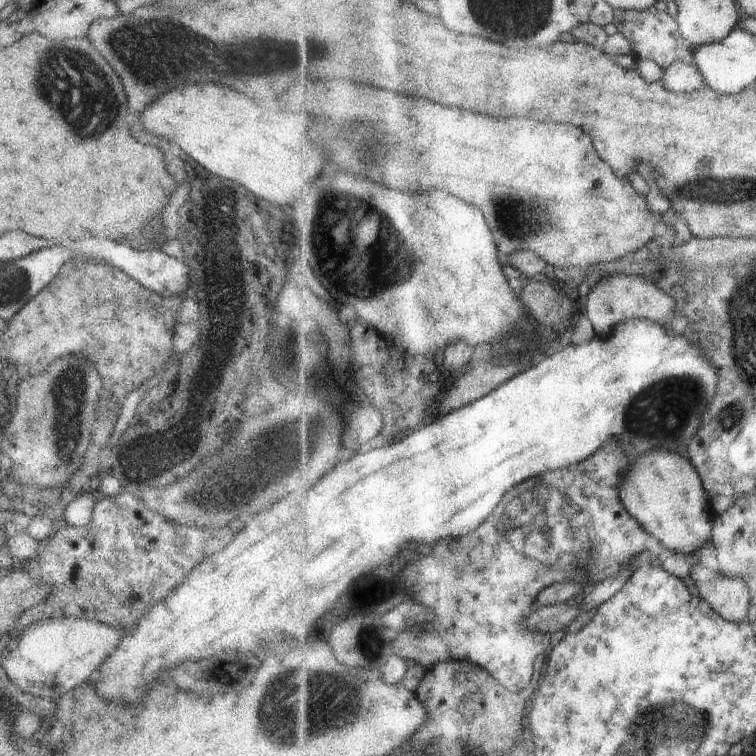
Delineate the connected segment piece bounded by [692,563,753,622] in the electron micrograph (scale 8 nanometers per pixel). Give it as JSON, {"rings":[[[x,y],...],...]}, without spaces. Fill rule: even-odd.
{"rings":[[[702,563],[696,564],[692,577],[697,582],[703,599],[707,600],[726,620],[750,621],[753,596],[744,578],[718,574]]]}

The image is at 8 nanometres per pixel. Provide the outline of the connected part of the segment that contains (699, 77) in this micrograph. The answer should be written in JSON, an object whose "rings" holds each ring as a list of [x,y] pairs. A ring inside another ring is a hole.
{"rings":[[[688,62],[673,64],[665,71],[662,81],[669,91],[680,92],[680,94],[702,90],[707,85],[700,68]]]}

